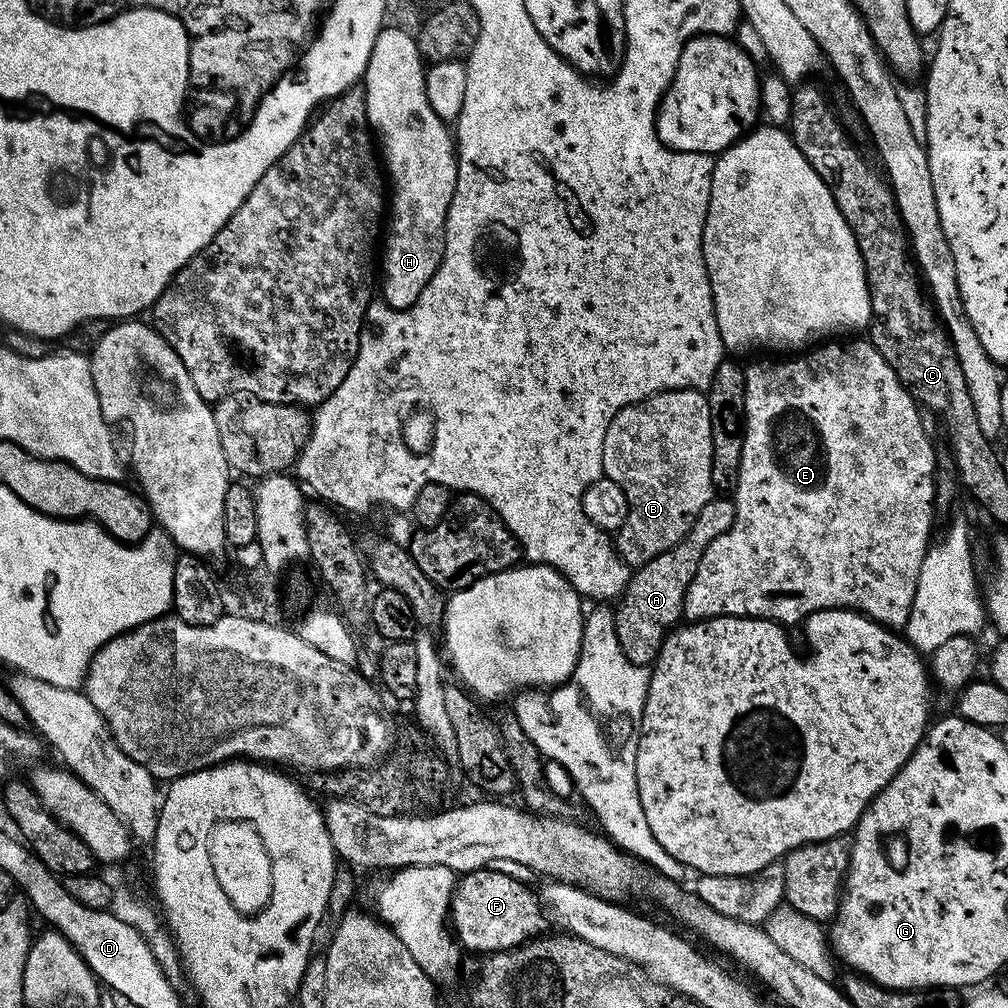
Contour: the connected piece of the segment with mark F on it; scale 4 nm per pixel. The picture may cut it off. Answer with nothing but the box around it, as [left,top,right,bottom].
[450,866,550,954]

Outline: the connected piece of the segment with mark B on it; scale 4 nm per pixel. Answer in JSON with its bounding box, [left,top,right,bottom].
[602,388,714,570]

